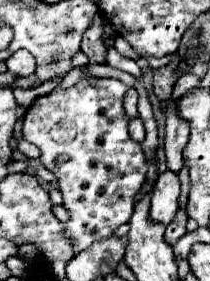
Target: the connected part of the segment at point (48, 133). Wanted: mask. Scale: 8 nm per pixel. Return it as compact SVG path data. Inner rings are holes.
M85 76L71 88L55 88L51 94L37 98L23 116L23 138L41 150L41 162L57 178L59 192L63 196L63 208L69 212L63 234L71 242L75 254L89 248L97 240L109 238L117 226L129 220L135 194L141 190L147 176L145 154L127 132L129 116L123 110L125 92L127 86L117 79ZM59 154L67 154L69 160L61 166L55 166L53 162Z

